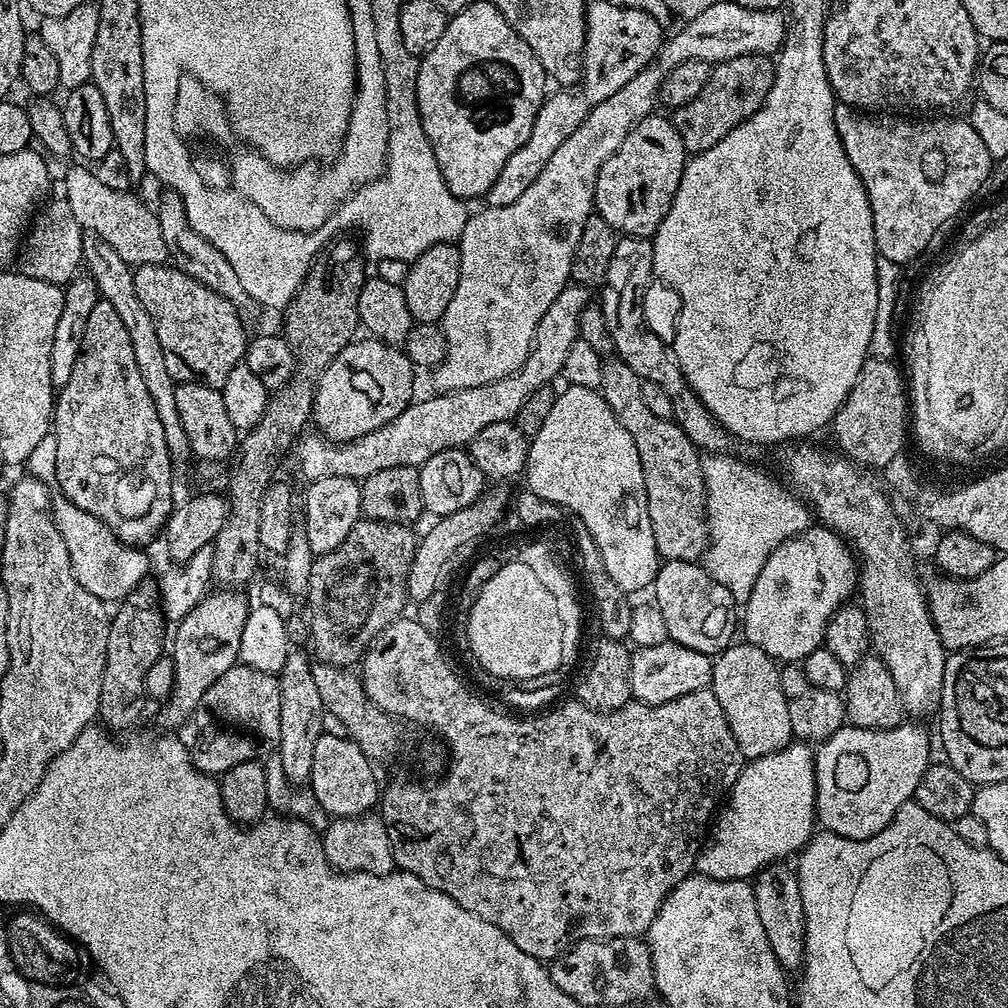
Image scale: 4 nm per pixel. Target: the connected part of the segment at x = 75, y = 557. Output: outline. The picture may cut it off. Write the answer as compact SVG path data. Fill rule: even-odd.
M63 498L53 503L52 516L62 534L62 542L66 542L66 551L70 554L70 570L82 587L90 590L90 594L105 602L121 602L140 583L149 579L148 556L143 547L122 543L110 530L110 526L105 524L97 523L92 526L96 528L84 528L84 512Z

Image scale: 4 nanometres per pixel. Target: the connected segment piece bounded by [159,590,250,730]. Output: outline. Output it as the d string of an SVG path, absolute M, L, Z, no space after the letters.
M212 590L207 596L186 614L176 625L176 633L170 636L170 657L173 662L174 682L172 693L159 706L160 720L165 729L176 730L184 719L191 717L196 711L198 702L202 702L202 694L238 663L240 659L240 643L242 642L242 626L246 626L246 618L250 611L250 603L240 590Z

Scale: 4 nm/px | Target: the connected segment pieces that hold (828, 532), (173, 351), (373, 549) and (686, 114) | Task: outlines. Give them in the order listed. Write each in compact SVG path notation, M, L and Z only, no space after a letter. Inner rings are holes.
M810 526L805 532L782 542L766 558L766 566L758 574L750 590L750 598L742 604L742 636L758 646L777 662L800 662L824 643L824 631L830 618L853 599L858 588L858 560L849 541L832 529Z
M142 264L133 271L134 291L142 306L146 306L150 318L154 318L154 331L158 334L158 342L162 346L162 355L166 357L166 366L170 374L178 382L186 384L205 384L211 388L223 388L230 370L241 364L248 350L249 333L244 333L241 313L222 294L214 294L202 282L198 282L181 270L178 266L168 268L163 264Z
M362 518L354 526L354 530L350 530L350 534L346 534L346 538L342 541L342 546L338 546L338 550L330 550L330 554L315 557L313 566L310 569L309 588L306 593L308 600L308 608L312 611L312 617L309 618L308 624L312 627L312 648L316 651L315 659L322 664L332 664L335 668L351 669L353 666L359 665L363 661L365 652L372 645L372 640L382 630L386 630L386 626L390 626L396 620L401 619L405 615L404 604L408 600L408 571L412 565L412 559L416 553L418 543L417 533L412 533L413 529L407 524L395 524L394 522L378 522Z
M768 54L719 61L713 67L706 86L702 86L702 94L698 94L698 98L694 98L686 107L671 113L672 125L682 138L685 153L705 152L710 150L710 146L722 142L722 138L726 138L736 124L750 118L759 110L762 102L766 102L766 94L775 77L776 65Z

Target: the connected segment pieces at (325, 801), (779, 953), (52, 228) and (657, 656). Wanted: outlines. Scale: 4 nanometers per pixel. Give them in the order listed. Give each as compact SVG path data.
M320 735L314 747L314 762L310 791L328 812L329 817L362 816L371 813L378 804L378 784L373 761L350 738Z
M784 862L768 865L756 873L751 885L754 890L754 906L758 906L758 918L762 921L762 930L766 930L766 938L770 938L770 950L774 950L774 958L778 958L785 973L796 974L804 967L806 922L800 883L795 871L786 865Z
M63 198L49 199L37 211L29 229L24 233L19 253L14 261L15 267L26 278L38 278L42 282L50 282L61 286L77 277L84 263L82 242L85 230L74 218L70 210L70 202Z
M669 639L662 642L662 646L636 648L632 652L630 666L633 697L642 704L661 704L682 698L682 694L702 690L711 685L713 663L713 657L690 650L690 646L675 644Z

